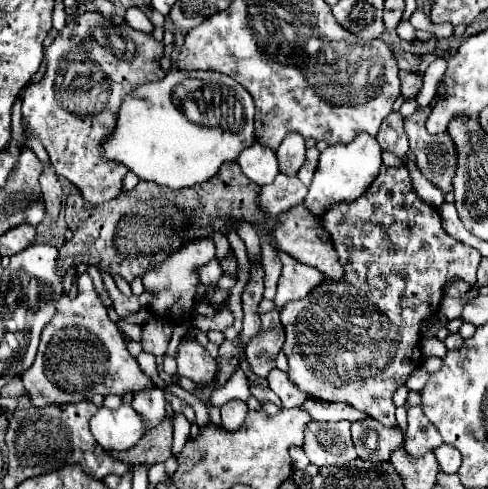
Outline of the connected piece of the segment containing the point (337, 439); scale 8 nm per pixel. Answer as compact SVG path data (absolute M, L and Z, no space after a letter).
M350 421L318 423L306 427L304 451L312 465L330 467L334 463L350 463L358 457L350 437Z

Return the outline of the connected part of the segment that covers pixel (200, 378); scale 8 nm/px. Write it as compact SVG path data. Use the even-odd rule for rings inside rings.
M182 341L176 355L178 375L184 375L196 383L210 385L218 375L218 363L196 341Z

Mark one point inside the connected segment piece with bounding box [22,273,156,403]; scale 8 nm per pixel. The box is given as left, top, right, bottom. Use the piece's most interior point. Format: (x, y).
(82, 353)

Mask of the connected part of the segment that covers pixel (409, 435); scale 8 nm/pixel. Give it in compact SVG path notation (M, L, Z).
M420 407L408 409L408 429L404 437L404 451L412 457L422 457L428 451L434 451L444 441L438 435L438 429L422 415Z

